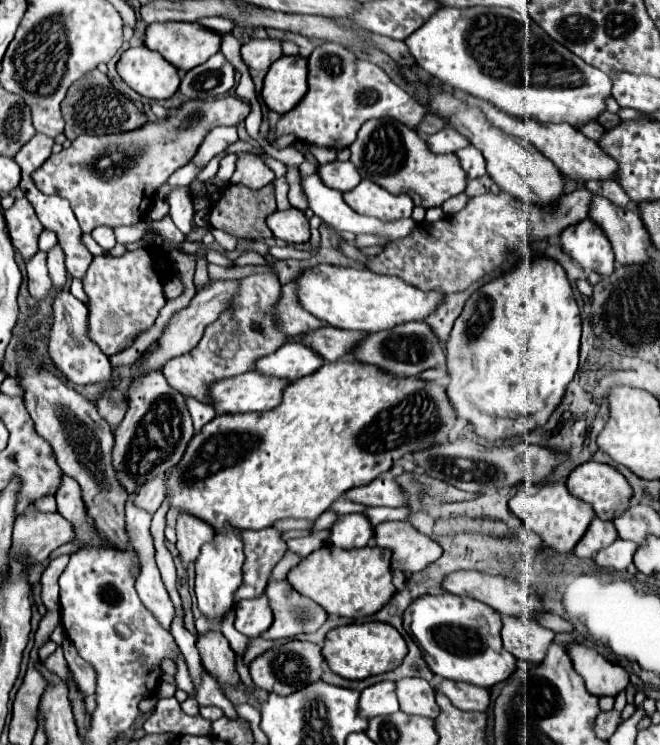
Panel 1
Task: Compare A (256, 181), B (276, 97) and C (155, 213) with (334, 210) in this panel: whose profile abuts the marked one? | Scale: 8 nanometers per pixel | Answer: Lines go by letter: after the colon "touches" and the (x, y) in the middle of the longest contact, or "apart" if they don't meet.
A: apart
B: apart
C: apart

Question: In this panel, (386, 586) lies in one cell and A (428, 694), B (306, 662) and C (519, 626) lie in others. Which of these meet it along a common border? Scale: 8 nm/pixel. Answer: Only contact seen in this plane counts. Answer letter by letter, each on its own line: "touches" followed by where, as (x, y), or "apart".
A: apart
B: apart
C: apart

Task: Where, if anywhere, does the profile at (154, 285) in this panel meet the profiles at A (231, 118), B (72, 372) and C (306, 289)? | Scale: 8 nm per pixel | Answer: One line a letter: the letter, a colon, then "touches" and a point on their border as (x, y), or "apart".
A: touches (131, 224)
B: touches (90, 338)
C: apart

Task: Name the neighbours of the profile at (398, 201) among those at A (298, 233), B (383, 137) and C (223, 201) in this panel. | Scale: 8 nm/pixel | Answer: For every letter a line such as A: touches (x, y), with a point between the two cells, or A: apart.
A: apart
B: touches (390, 191)
C: apart

